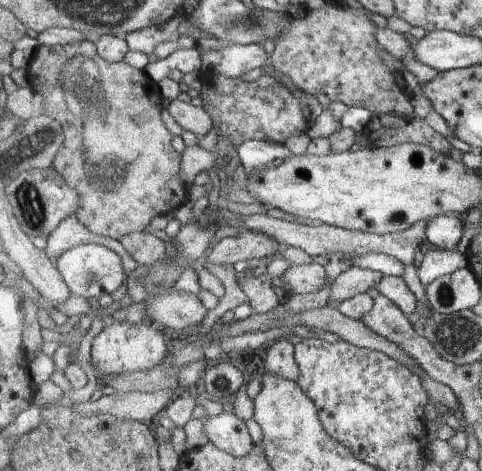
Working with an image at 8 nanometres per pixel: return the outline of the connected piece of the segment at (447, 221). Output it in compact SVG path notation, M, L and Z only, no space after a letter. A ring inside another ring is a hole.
M446 214L430 221L427 227L426 246L443 250L456 250L464 235L464 218Z

